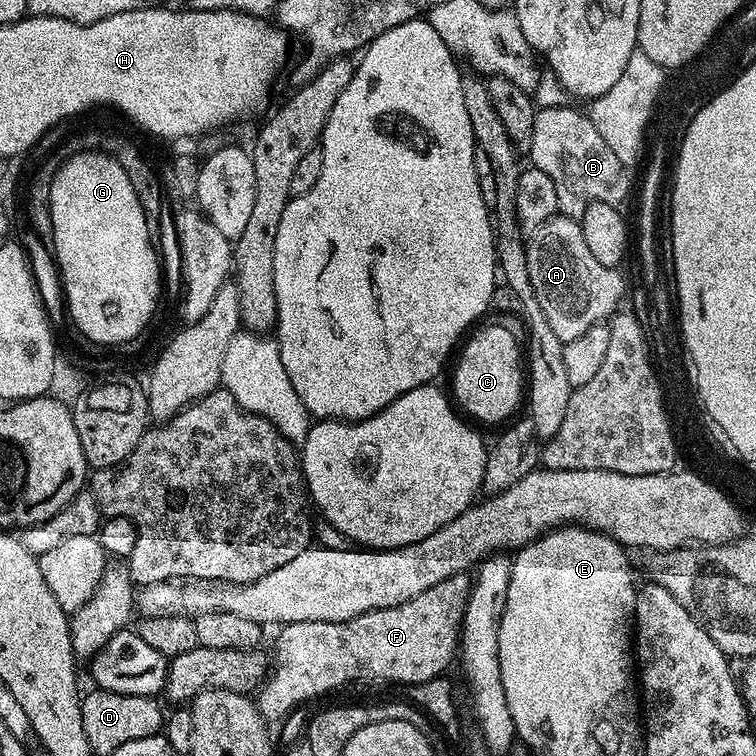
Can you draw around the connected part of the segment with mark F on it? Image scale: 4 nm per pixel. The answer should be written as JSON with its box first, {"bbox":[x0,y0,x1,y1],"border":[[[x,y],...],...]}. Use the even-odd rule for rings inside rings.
{"bbox":[255,574,472,721],"border":[[[461,574],[446,578],[438,586],[430,586],[402,606],[392,606],[350,618],[346,622],[294,622],[283,625],[276,636],[276,649],[270,652],[270,671],[255,697],[256,707],[265,721],[280,720],[295,704],[332,692],[351,680],[389,680],[392,684],[407,686],[421,684],[435,676],[444,676],[447,668],[457,659],[460,634],[464,619],[464,607],[468,605],[468,593],[472,580]]]}

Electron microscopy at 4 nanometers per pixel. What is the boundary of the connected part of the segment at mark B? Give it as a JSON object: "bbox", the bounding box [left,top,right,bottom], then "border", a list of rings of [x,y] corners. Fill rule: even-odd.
{"bbox":[530,108,629,222],"border":[[[543,108],[534,118],[534,134],[530,149],[531,167],[542,170],[542,174],[554,182],[558,194],[558,212],[577,222],[592,204],[623,205],[628,196],[629,169],[606,146],[602,134],[594,130],[594,122],[583,111],[576,108]]]}

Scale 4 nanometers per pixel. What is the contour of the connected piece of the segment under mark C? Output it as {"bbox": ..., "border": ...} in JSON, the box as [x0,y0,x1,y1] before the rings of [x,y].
{"bbox":[452,322,526,424],"border":[[[498,322],[479,328],[477,327],[463,341],[464,349],[462,349],[463,344],[459,349],[460,361],[457,362],[456,373],[452,376],[452,388],[456,391],[454,400],[465,413],[469,412],[467,415],[473,421],[485,420],[488,424],[496,424],[499,420],[507,421],[509,419],[507,416],[519,404],[521,407],[522,397],[526,392],[526,372],[522,367],[522,344],[507,330],[502,330]]]}

